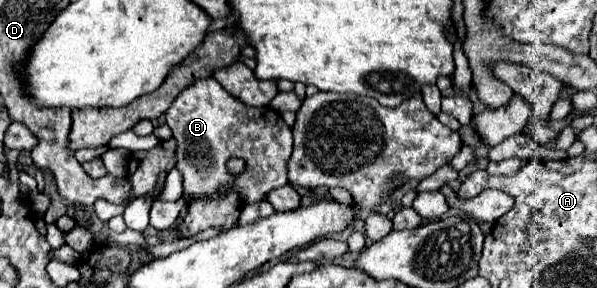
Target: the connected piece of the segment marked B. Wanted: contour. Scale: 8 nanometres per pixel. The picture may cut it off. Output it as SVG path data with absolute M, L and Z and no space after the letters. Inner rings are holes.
M201 78L195 80L191 86L187 86L169 106L165 112L167 124L173 130L173 138L177 140L177 168L183 174L183 192L187 194L187 202L203 198L203 194L213 194L221 184L233 182L233 192L241 196L243 202L259 202L265 200L267 192L279 186L285 186L289 182L287 178L287 162L293 148L293 136L291 128L283 122L279 112L273 112L273 108L249 108L235 100L231 94L225 92L225 88L215 78ZM229 158L243 158L247 164L247 170L239 176L231 176L225 168Z

